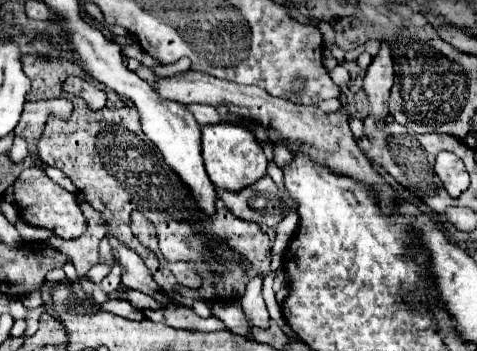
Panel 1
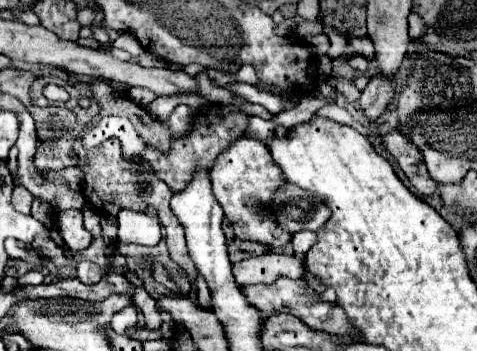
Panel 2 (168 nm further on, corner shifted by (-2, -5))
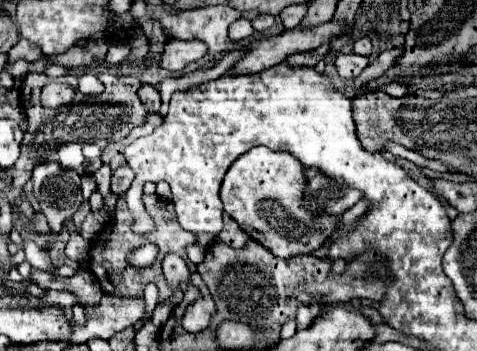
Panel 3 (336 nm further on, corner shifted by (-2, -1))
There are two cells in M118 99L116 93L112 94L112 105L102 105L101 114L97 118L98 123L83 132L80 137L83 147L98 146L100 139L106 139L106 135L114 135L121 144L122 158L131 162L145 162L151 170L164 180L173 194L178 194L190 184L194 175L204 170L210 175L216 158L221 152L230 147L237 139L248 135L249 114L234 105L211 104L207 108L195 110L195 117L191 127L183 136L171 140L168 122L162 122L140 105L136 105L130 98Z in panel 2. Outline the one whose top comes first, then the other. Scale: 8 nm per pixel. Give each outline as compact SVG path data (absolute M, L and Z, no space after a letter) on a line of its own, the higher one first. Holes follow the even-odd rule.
M116 93L112 94L112 105L102 105L101 116L125 116L135 125L140 138L167 152L171 143L171 134L168 122L162 122L140 105L136 105L130 98L118 99Z
M211 104L207 108L197 109L188 131L185 131L183 136L171 140L167 152L164 152L161 148L144 142L140 138L135 125L125 116L100 115L97 118L98 123L92 129L85 130L80 140L83 147L88 147L88 143L98 146L100 139L106 139L106 135L114 135L114 138L120 140L124 160L145 162L150 165L151 170L154 171L157 177L164 180L164 183L167 183L173 189L173 194L178 194L186 189L194 175L200 170L204 170L206 174L210 175L216 158L220 156L221 152L230 147L233 141L248 135L248 120L249 114L242 109L238 109L238 107L234 107L234 105Z

